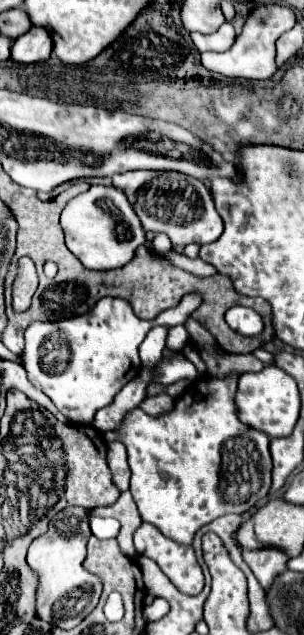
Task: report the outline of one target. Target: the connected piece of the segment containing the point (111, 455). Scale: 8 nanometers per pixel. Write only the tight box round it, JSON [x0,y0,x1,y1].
[108,443,130,491]

